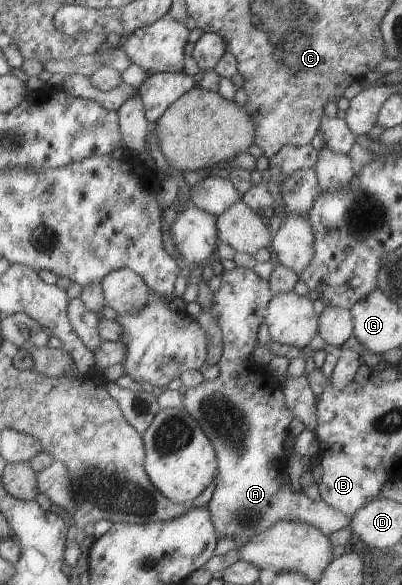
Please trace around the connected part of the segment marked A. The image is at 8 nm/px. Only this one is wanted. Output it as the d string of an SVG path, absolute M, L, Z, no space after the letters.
M236 266L232 270L220 270L220 285L212 294L212 301L208 310L214 323L220 328L221 343L223 344L220 359L217 361L218 377L208 381L202 380L195 387L184 388L182 410L186 411L202 429L202 433L212 444L212 449L216 454L217 473L215 477L215 488L210 500L207 502L208 517L212 521L214 531L219 538L234 539L236 543L246 543L254 535L266 531L272 527L276 521L302 521L312 527L316 527L325 536L347 527L350 517L342 515L326 505L322 499L311 500L302 492L296 492L290 483L283 478L282 472L278 472L278 467L286 463L284 458L288 458L288 451L284 443L288 441L288 425L294 415L290 409L284 405L283 391L276 379L268 375L268 370L263 365L258 365L250 355L256 342L258 327L264 322L266 307L273 296L269 283L260 279L252 269L244 269Z

